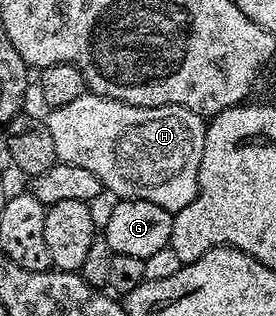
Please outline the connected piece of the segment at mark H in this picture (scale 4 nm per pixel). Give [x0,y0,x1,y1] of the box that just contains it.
[44,92,206,212]

